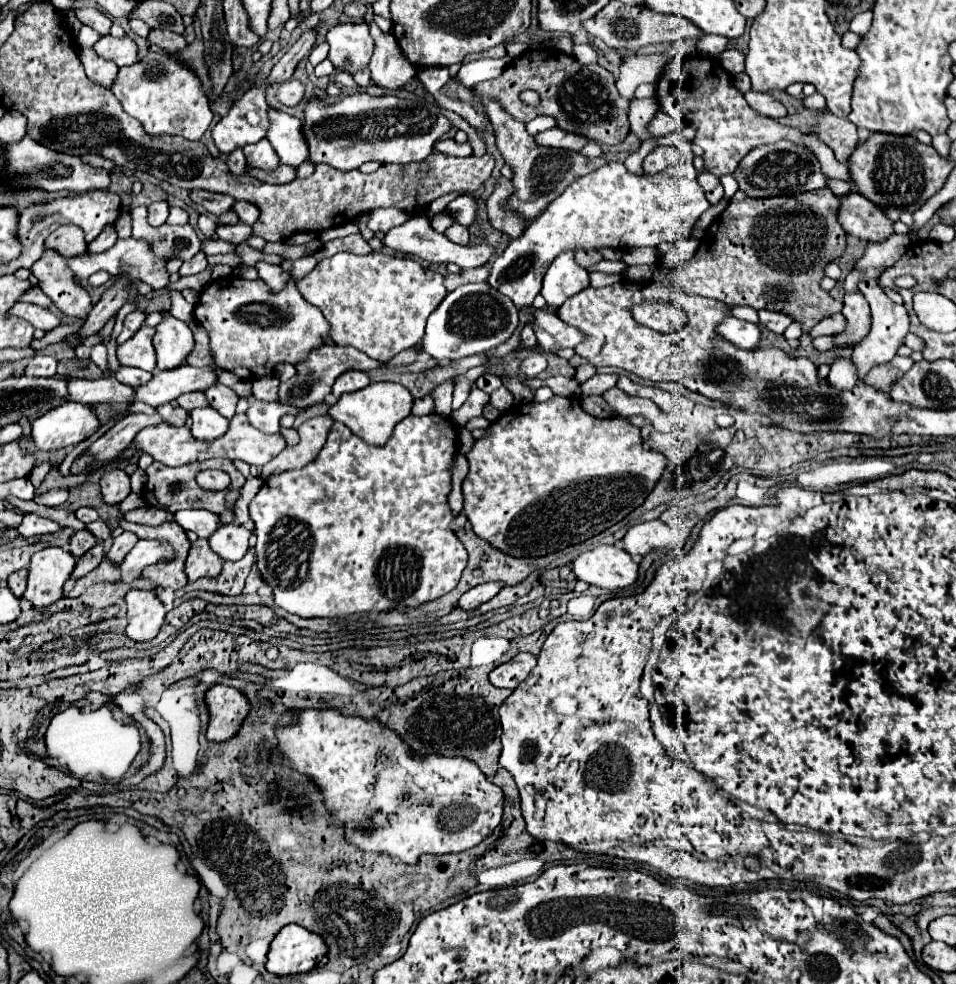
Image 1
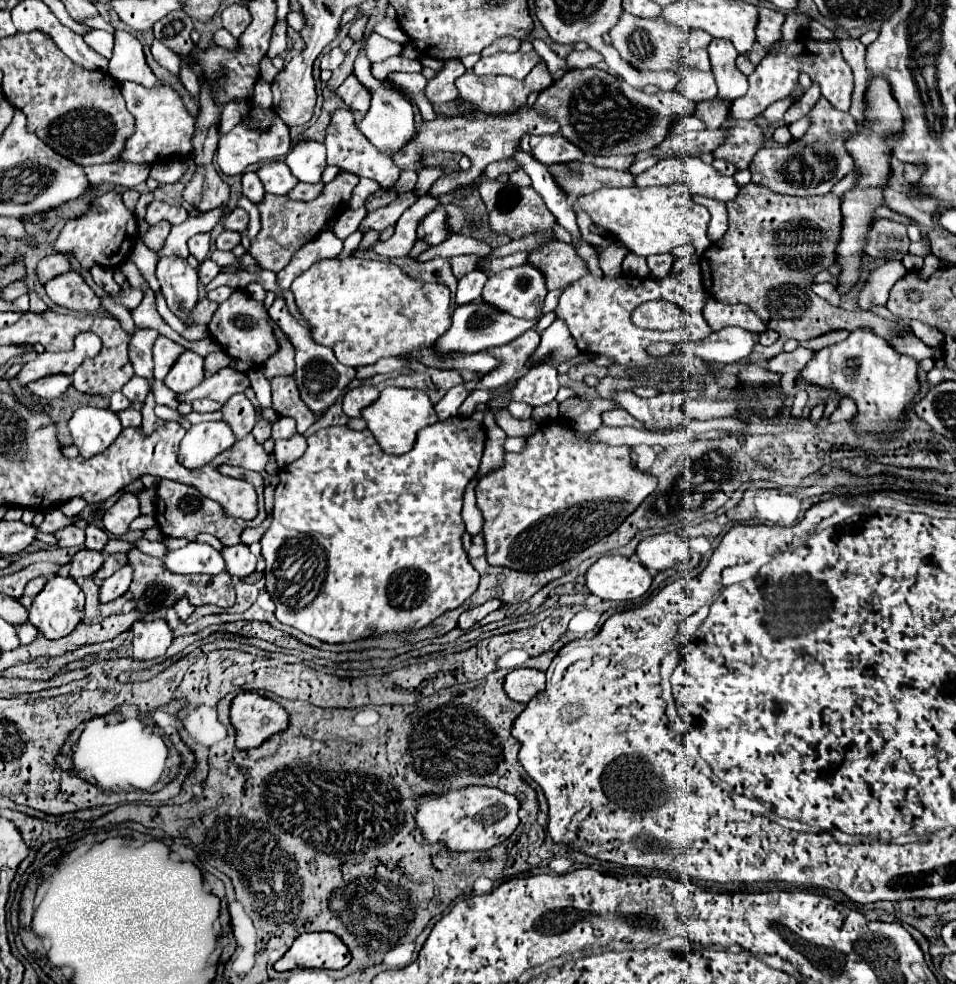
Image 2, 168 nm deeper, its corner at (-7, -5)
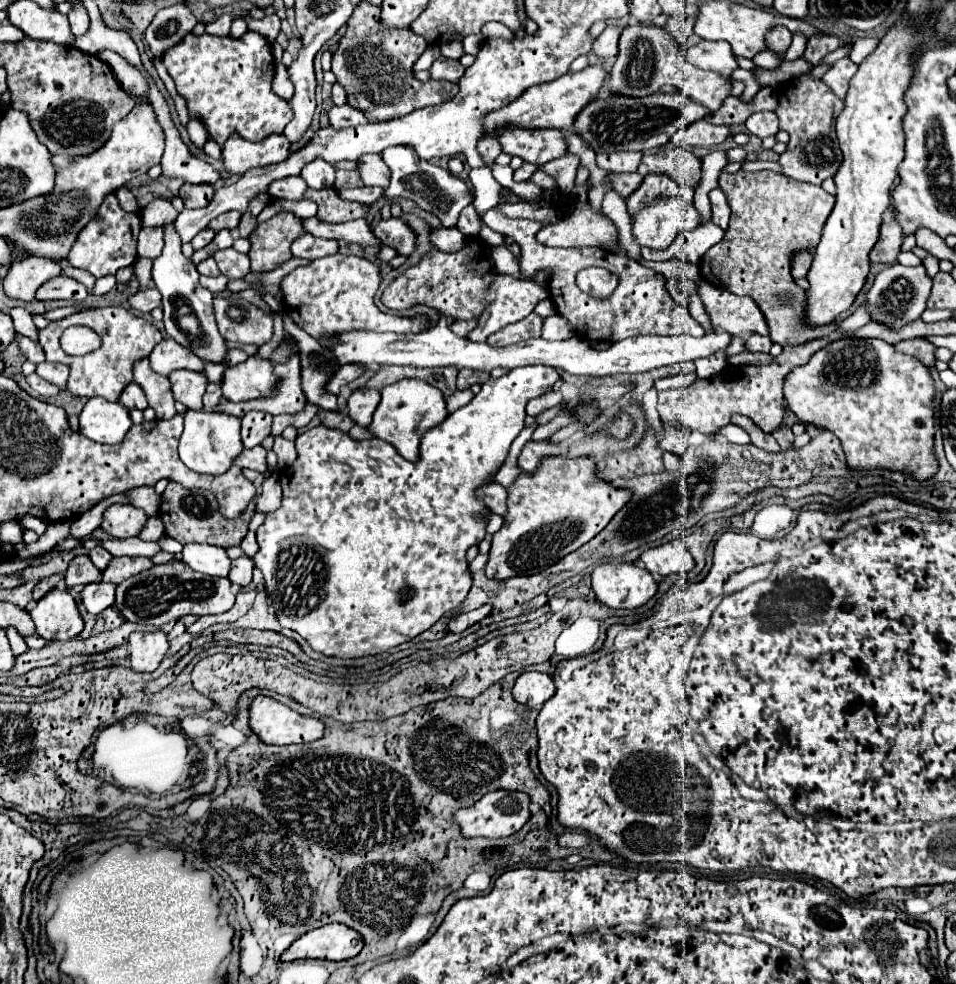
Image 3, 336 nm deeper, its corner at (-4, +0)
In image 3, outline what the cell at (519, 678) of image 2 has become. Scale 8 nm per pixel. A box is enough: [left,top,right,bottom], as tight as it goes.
[512,672,554,708]

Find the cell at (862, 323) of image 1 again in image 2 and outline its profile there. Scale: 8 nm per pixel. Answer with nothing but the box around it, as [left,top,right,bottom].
[799,329,919,441]

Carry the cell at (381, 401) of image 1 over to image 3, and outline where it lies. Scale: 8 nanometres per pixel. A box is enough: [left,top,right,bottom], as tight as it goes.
[368,380,448,460]

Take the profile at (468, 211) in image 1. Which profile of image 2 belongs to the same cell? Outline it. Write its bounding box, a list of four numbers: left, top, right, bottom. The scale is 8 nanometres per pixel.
[417,207,449,245]

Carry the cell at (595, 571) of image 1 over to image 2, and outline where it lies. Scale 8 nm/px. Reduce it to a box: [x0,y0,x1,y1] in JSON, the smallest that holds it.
[585,555,651,601]

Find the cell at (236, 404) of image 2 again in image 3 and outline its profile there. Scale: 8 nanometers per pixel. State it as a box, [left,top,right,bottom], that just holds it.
[242,412,272,448]

